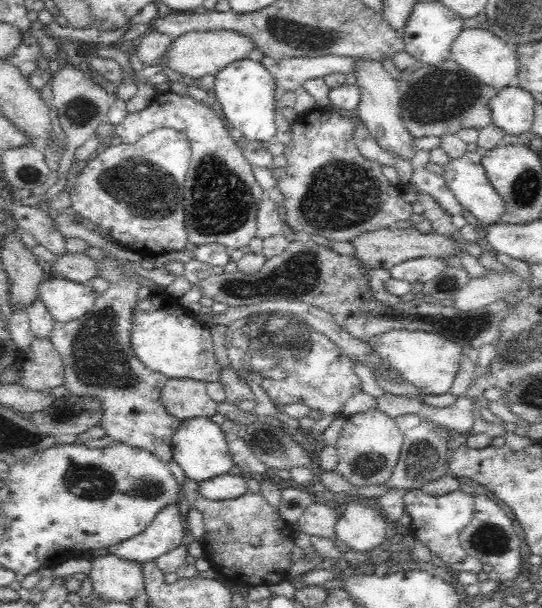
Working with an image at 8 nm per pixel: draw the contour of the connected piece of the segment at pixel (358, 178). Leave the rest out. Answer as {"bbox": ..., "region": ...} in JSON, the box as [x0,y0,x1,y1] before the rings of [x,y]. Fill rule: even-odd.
{"bbox":[278,110,414,241],"region":[[[315,110],[299,117],[291,124],[290,143],[285,146],[286,177],[278,182],[283,193],[284,215],[286,223],[296,231],[315,233],[328,240],[352,241],[362,232],[374,229],[390,228],[396,221],[410,220],[414,215],[412,204],[408,204],[401,195],[402,186],[389,184],[382,174],[382,165],[369,161],[360,155],[352,141],[354,126],[352,122],[328,111]]]}

